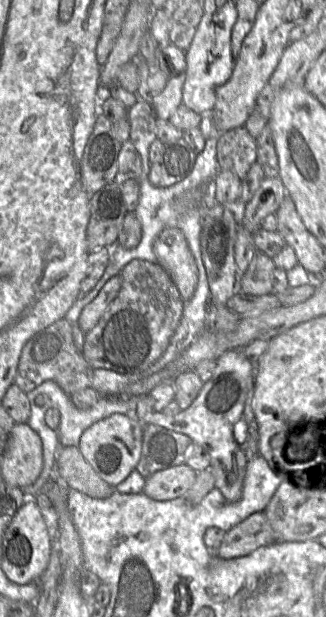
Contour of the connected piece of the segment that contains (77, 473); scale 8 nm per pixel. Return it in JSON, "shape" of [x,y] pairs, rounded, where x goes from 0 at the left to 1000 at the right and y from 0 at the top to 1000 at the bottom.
{"shape":[[[199,723],[181,728],[172,765],[202,780],[215,793],[285,807],[331,807],[353,796],[347,788],[304,773],[236,723]]]}

